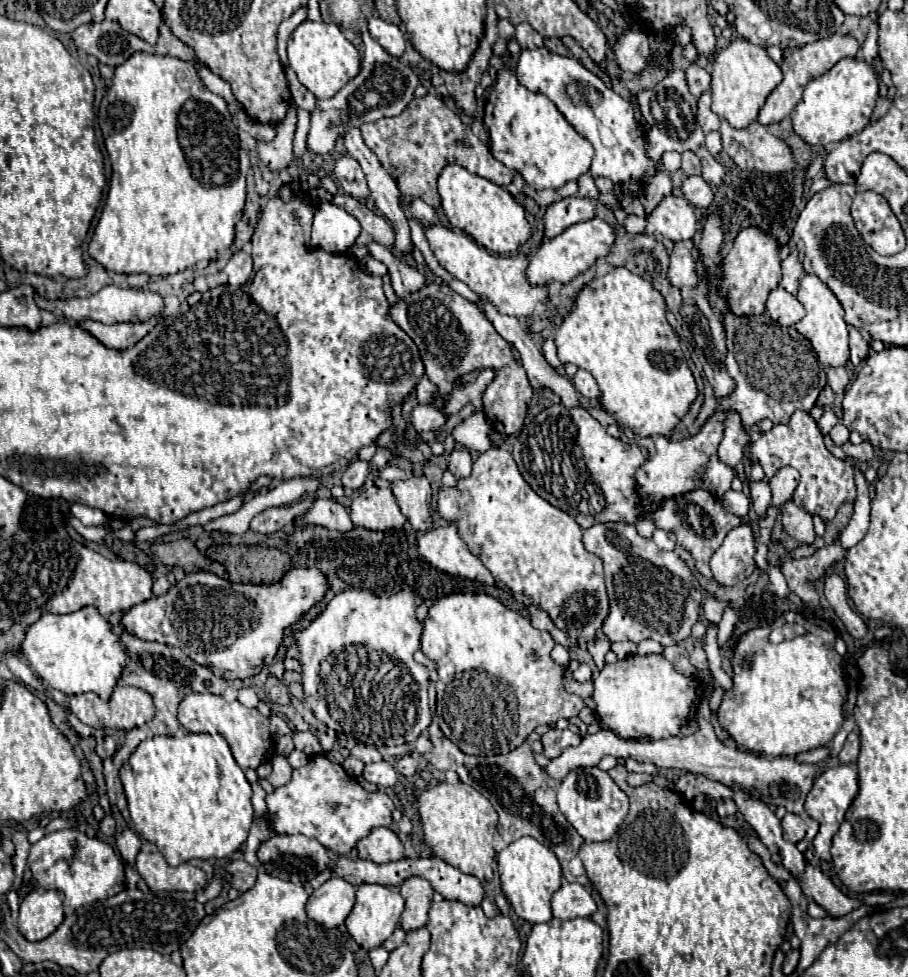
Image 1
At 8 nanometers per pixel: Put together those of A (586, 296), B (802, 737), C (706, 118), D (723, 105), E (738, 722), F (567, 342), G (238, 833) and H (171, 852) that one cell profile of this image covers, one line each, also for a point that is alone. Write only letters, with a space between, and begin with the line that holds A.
A F
B E
C
D
G H

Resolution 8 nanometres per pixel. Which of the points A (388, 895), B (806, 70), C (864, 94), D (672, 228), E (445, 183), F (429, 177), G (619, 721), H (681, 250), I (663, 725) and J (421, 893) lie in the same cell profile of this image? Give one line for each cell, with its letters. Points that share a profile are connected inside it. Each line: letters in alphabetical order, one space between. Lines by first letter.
A
B
C
D
E
F
G I
H
J

